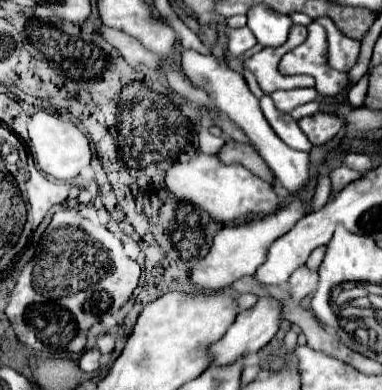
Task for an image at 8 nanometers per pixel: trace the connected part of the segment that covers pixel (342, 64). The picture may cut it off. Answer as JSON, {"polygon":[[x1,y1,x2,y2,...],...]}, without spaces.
{"polygon":[[327,17,316,19,326,30,328,36,328,66,338,72,350,72,350,68,358,62,360,56,360,42,346,38,342,32,338,32,333,21]]}

